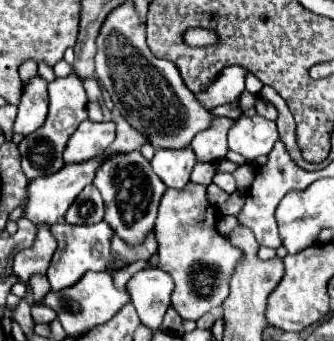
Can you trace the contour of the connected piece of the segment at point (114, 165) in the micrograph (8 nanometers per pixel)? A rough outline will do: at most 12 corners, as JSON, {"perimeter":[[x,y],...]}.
{"perimeter":[[140,151],[102,161],[104,221],[130,247],[154,229],[166,185]]}

